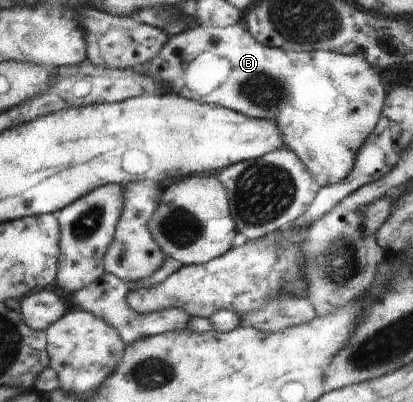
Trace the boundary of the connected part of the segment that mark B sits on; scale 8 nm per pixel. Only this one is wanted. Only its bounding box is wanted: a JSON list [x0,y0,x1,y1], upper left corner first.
[138,22,387,187]

